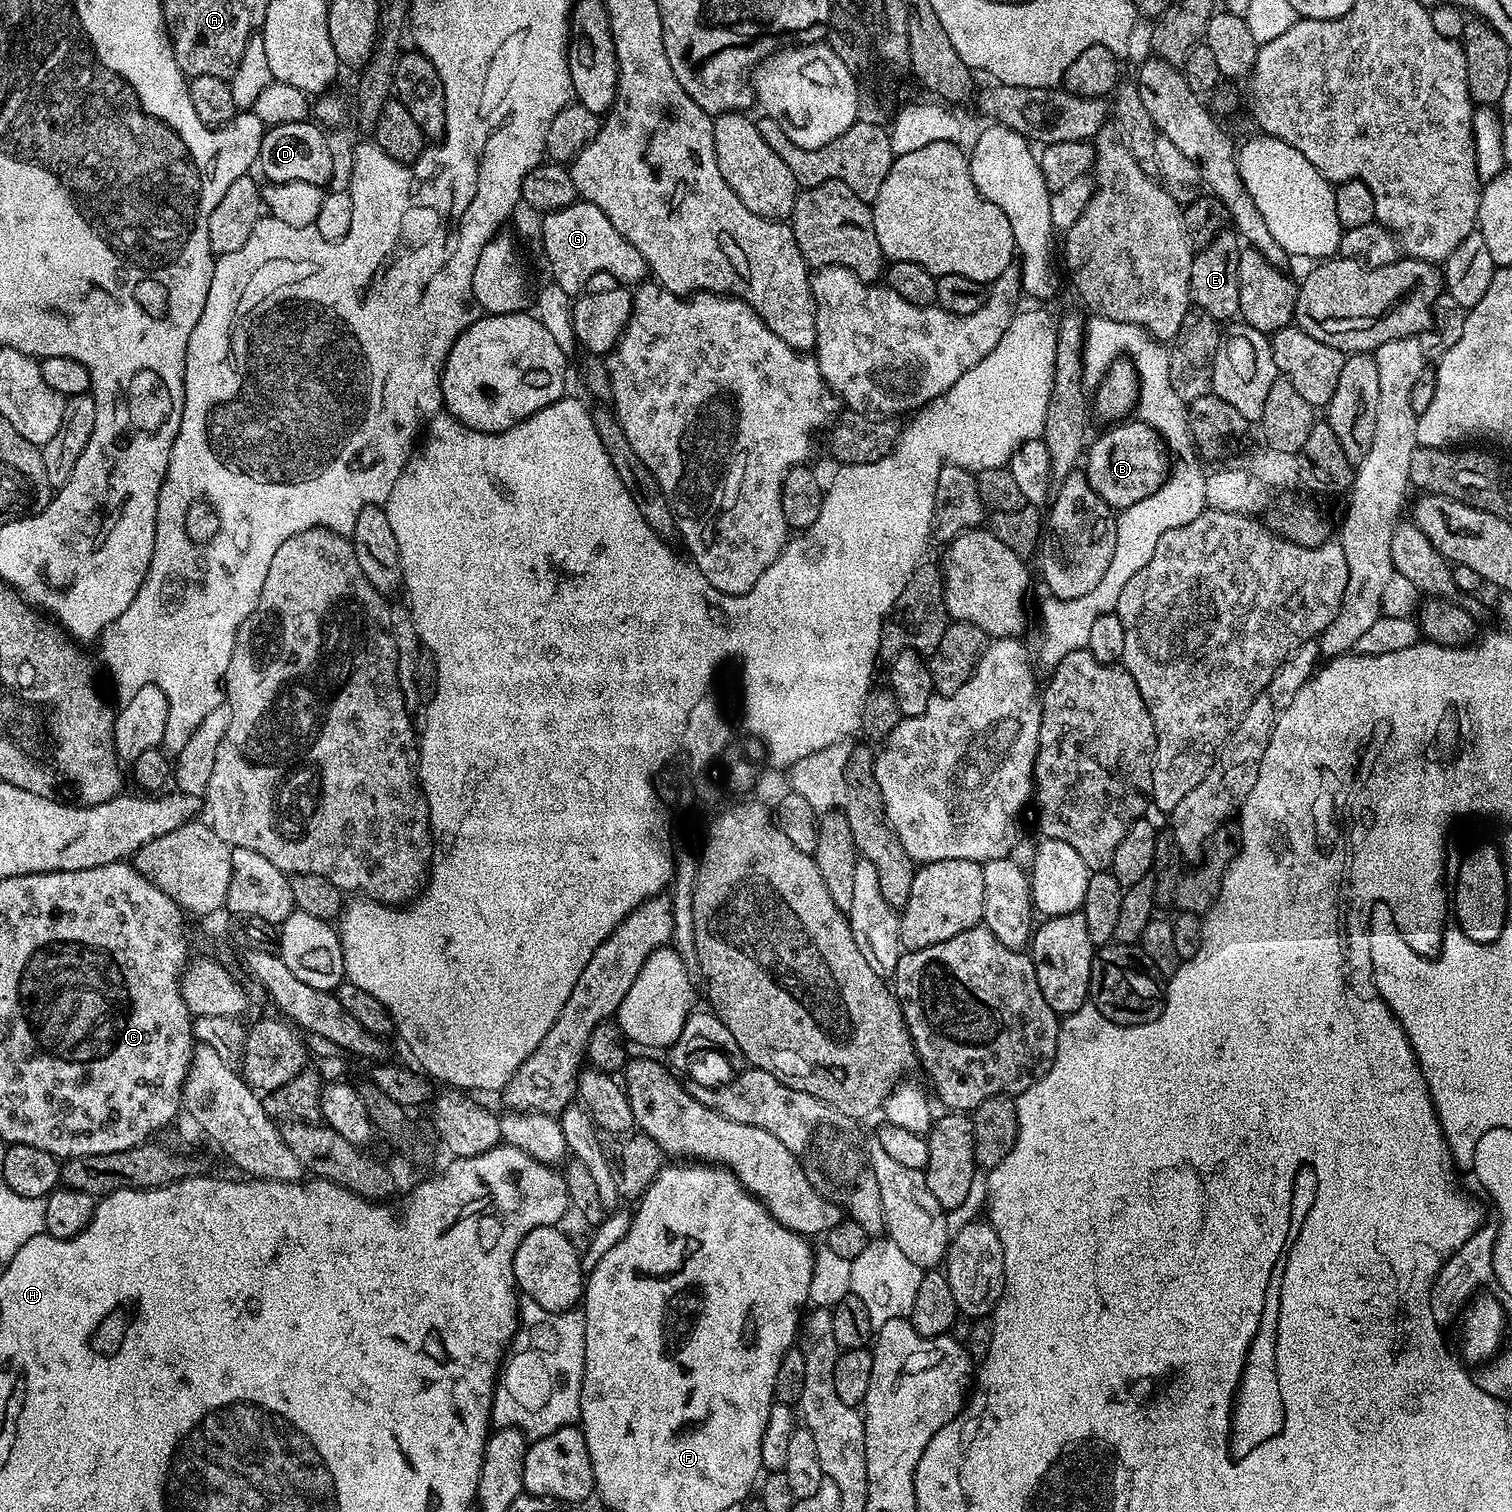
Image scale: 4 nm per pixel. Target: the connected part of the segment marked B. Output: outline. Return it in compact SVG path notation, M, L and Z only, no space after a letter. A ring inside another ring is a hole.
M1136 420L1130 424L1124 423L1128 422L1117 423L1120 424L1117 428L1112 428L1109 432L1102 433L1096 441L1093 439L1086 448L1086 464L1088 460L1086 475L1088 477L1088 485L1113 510L1123 510L1134 506L1134 502L1142 502L1142 498L1146 498L1150 494L1157 492L1170 475L1170 467L1168 468L1168 460L1170 461L1169 453L1162 443L1161 437L1157 435L1154 429L1148 424Z

